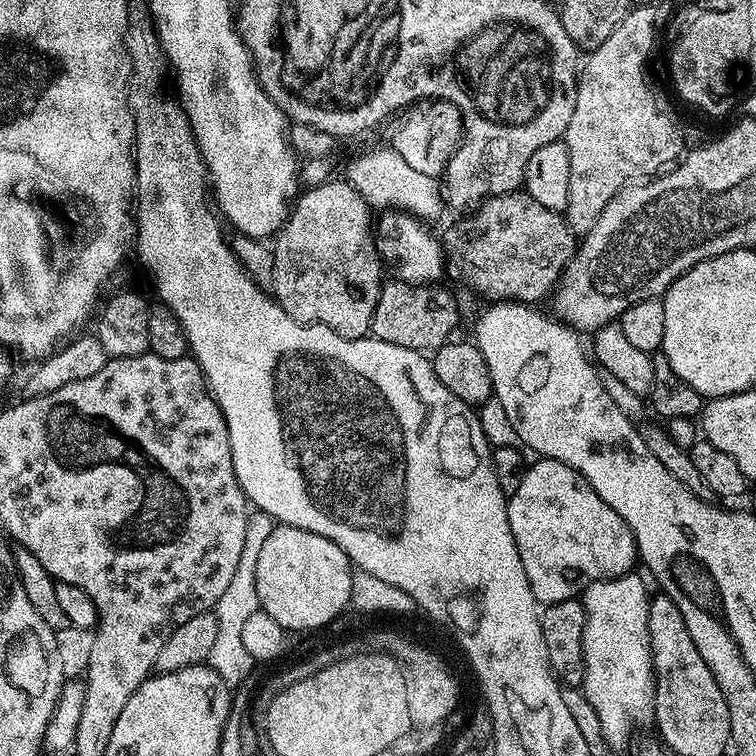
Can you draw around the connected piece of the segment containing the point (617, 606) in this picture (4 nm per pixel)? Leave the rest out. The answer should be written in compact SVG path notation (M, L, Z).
M637 574L619 576L616 580L593 580L582 593L586 624L582 634L584 651L584 696L594 706L601 722L602 737L612 749L622 750L628 744L632 731L639 724L651 725L656 711L656 679L652 669L650 638L648 637L648 602L650 591Z

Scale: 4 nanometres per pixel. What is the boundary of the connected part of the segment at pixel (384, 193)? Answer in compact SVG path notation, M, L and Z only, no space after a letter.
M390 146L354 159L344 173L344 178L372 208L408 212L425 222L433 222L446 208L441 181L408 166L399 152Z

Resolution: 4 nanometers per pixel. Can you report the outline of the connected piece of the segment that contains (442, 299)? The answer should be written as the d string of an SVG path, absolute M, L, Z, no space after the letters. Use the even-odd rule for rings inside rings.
M389 279L380 290L374 306L371 335L394 346L406 346L421 354L431 353L449 343L452 331L460 320L460 308L456 300L441 286L430 284L407 284L404 280Z

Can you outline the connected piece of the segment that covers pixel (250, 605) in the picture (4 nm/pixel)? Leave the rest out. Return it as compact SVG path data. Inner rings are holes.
M256 510L249 515L246 522L246 543L242 545L242 558L238 558L238 567L234 570L234 574L230 577L230 583L226 586L226 591L222 594L222 598L218 598L214 609L217 618L217 633L206 663L208 667L216 671L218 678L222 678L222 682L232 690L239 689L244 684L243 680L251 674L252 668L254 668L250 653L246 651L246 646L242 643L242 626L246 622L246 618L250 618L250 614L261 611L260 599L256 593L254 570L258 564L258 553L262 550L262 542L266 542L266 538L270 538L273 527L274 521L266 513Z

